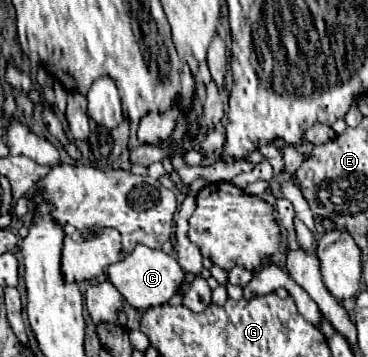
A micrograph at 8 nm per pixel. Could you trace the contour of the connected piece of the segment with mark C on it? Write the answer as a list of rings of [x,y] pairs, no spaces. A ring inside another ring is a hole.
[[[138,245],[122,261],[110,265],[106,275],[108,275],[108,281],[124,295],[128,305],[142,311],[148,307],[164,305],[174,295],[176,287],[180,287],[184,281],[184,273],[172,255],[166,255],[160,249],[150,249],[146,245]]]

